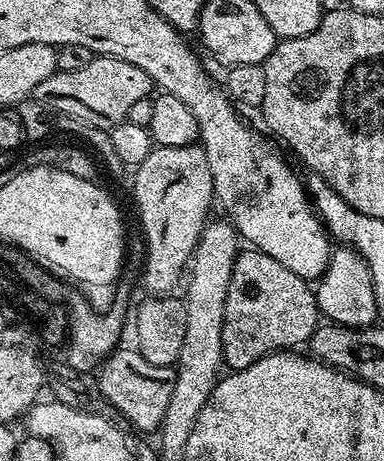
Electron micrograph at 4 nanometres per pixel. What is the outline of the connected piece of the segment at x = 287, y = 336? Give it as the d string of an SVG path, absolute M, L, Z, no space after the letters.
M255 248L241 249L230 276L230 292L226 292L226 312L222 320L223 365L229 371L250 368L267 354L278 354L303 347L312 339L312 333L321 325L322 315L316 307L315 289L305 279L299 278L290 268L278 264L270 256Z

